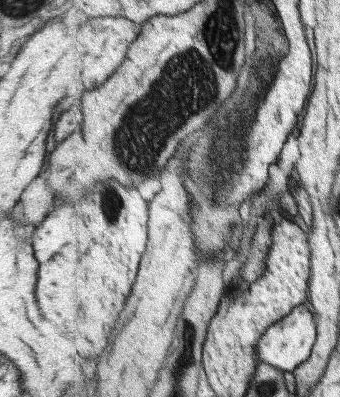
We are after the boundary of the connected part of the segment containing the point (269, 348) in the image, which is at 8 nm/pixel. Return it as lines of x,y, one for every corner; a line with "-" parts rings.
311,304
299,305
287,318
282,319
276,326
264,335
259,343
261,363
269,363
278,369
296,371
306,363
315,352
319,339
319,323

